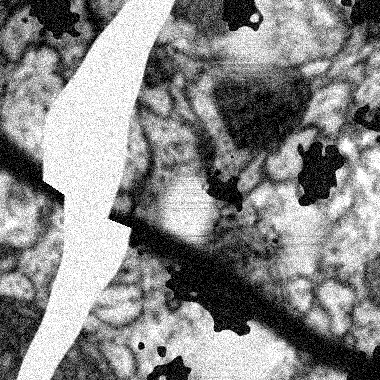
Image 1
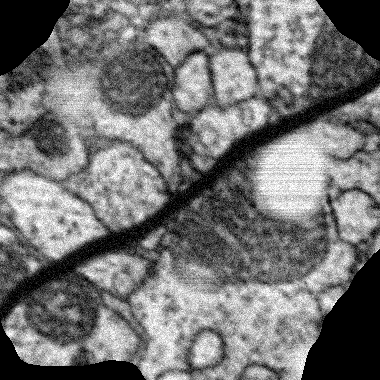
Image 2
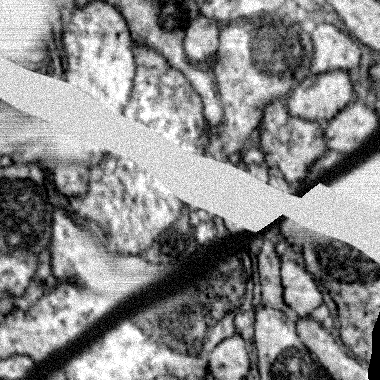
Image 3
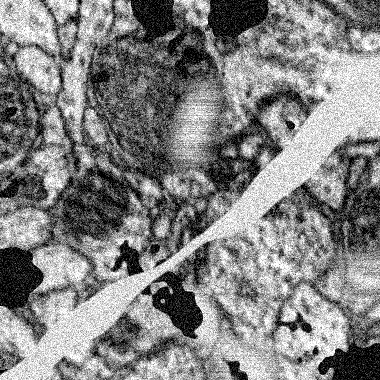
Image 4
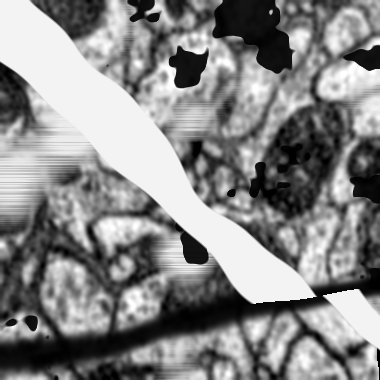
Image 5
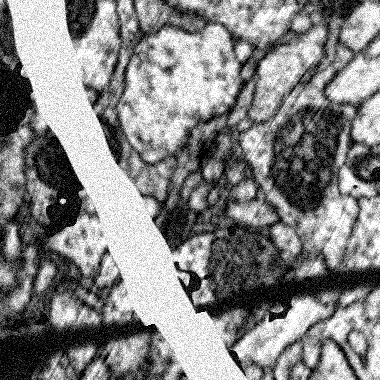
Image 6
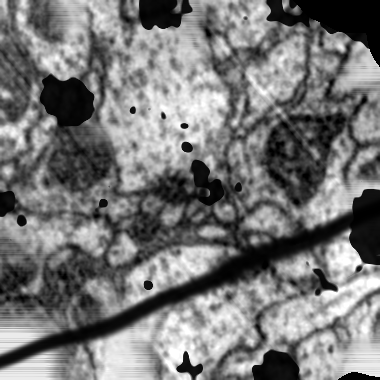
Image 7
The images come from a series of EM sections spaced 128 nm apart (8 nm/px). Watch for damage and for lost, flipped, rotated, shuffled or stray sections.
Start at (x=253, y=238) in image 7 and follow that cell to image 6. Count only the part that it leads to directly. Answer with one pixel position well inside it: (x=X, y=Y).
(x=286, y=239)

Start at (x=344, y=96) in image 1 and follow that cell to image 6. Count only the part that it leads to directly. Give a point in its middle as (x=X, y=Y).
(x=366, y=23)

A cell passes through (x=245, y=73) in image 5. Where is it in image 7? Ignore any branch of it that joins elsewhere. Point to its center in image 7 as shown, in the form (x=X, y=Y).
(x=270, y=80)

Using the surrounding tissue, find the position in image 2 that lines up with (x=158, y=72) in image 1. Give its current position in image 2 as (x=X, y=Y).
(x=60, y=150)

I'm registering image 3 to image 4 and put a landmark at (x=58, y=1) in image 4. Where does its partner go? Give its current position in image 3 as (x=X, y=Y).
(x=286, y=350)

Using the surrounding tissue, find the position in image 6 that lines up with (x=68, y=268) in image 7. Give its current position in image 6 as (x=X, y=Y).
(x=58, y=294)

